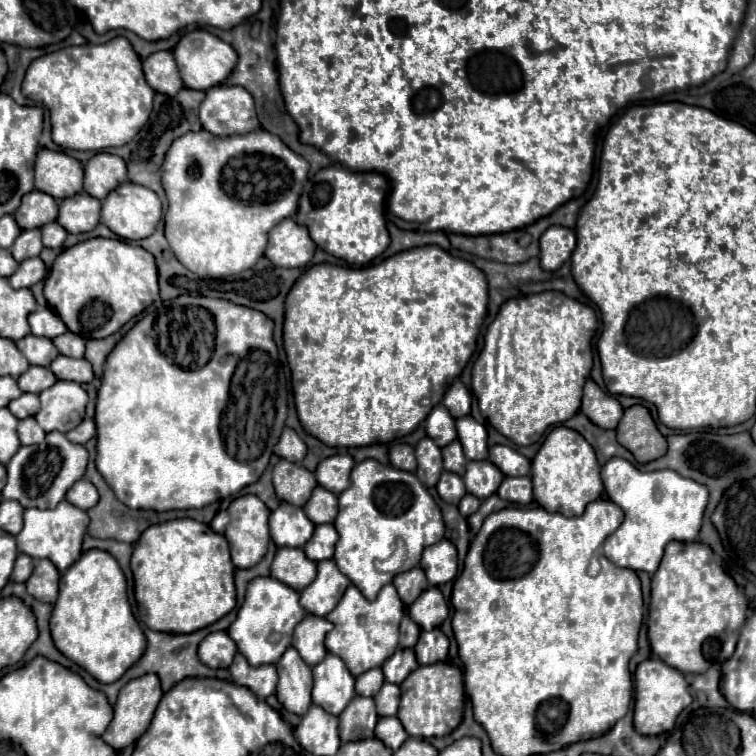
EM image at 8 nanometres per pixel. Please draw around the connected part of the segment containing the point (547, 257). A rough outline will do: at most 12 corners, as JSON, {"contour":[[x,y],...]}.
{"contour":[[549,226],[539,240],[543,270],[557,270],[575,250],[575,232]]}

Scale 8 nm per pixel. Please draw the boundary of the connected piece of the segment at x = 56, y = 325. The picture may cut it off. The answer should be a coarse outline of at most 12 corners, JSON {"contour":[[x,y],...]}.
{"contour":[[49,308],[29,314],[35,336],[55,338],[67,332]]}

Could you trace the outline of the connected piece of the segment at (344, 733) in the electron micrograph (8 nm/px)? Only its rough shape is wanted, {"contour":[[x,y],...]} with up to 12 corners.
{"contour":[[369,696],[339,714],[341,742],[371,738],[379,716]]}

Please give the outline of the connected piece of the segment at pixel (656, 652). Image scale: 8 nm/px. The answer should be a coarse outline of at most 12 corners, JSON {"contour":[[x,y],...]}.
{"contour":[[701,542],[651,578],[652,654],[683,674],[735,652],[747,598]]}

